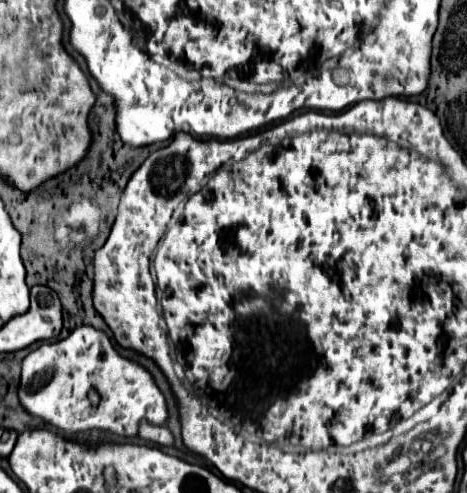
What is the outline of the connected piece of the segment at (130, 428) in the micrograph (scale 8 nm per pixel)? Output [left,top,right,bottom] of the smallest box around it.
[18,326,168,436]

